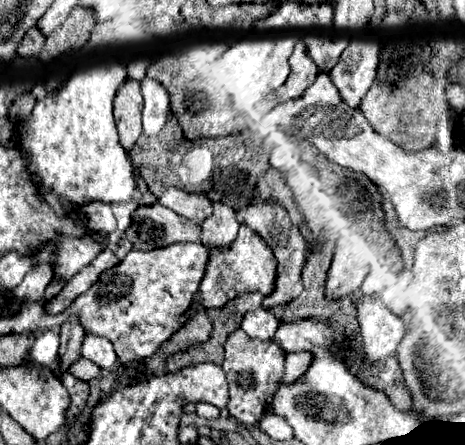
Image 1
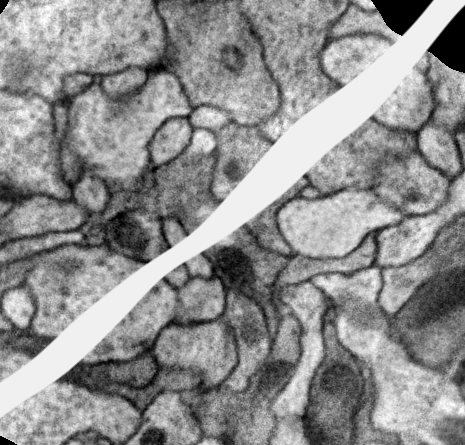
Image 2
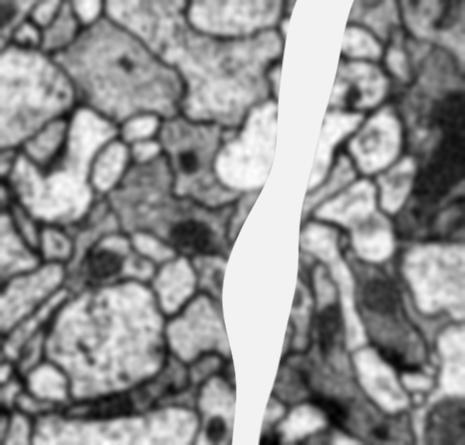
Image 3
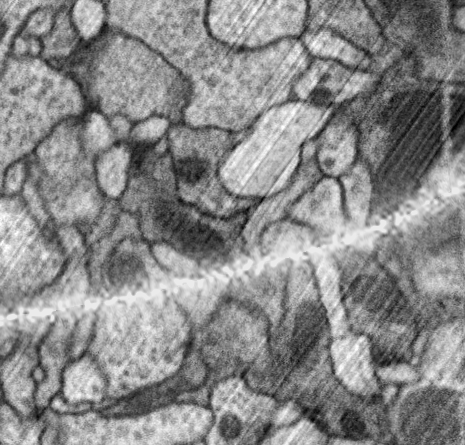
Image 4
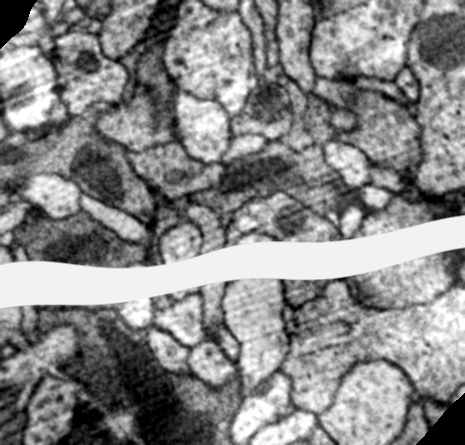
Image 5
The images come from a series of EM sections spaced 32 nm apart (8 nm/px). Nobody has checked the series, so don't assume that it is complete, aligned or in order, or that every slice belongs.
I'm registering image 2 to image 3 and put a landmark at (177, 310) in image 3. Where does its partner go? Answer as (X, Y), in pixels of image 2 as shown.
(185, 323)

